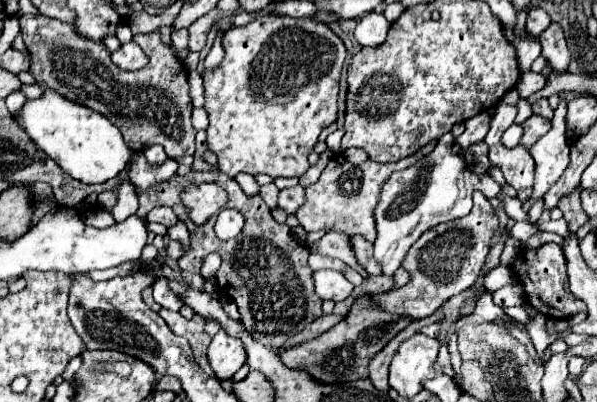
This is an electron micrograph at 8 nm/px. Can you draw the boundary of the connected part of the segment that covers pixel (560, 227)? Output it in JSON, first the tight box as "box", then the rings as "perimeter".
{"box":[534,219,570,235],"perimeter":[[[560,219],[560,221],[546,221],[546,223],[536,221],[534,227],[538,227],[540,231],[554,231],[554,233],[560,233],[560,235],[570,235],[570,231],[568,231],[564,219]]]}

